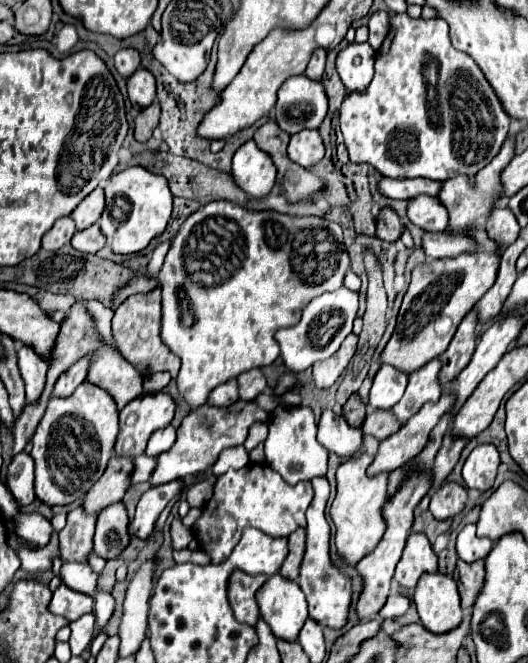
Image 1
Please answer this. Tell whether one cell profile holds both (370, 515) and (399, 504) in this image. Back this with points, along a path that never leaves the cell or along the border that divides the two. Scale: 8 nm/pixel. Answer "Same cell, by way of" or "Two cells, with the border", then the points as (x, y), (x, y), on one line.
Two cells, with the border (354, 566), (379, 545), (386, 530), (382, 509), (387, 500)

